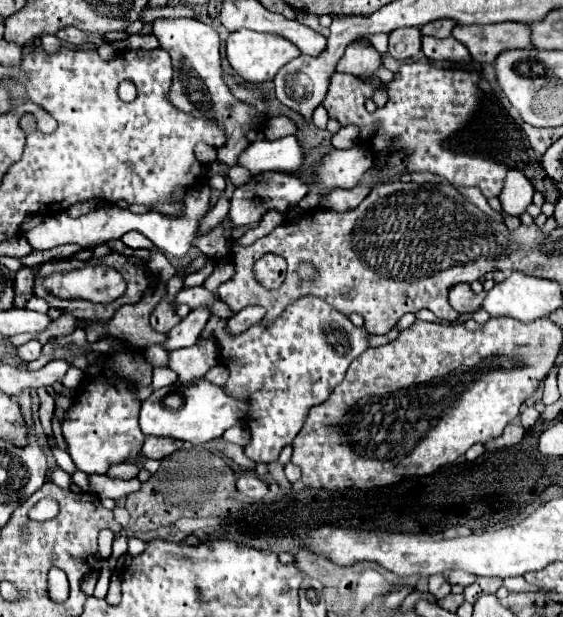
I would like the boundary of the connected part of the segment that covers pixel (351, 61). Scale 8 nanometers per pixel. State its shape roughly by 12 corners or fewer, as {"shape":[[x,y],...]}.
{"shape":[[353,41],[337,71],[355,77],[381,67],[381,53]]}

